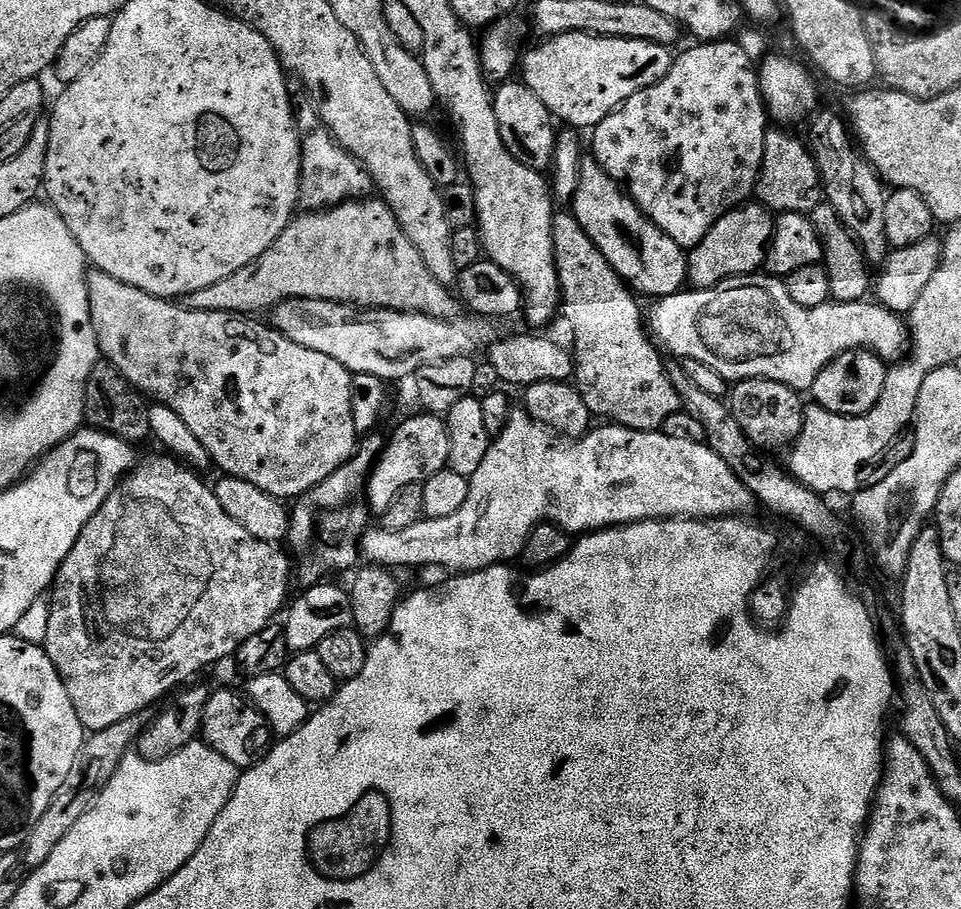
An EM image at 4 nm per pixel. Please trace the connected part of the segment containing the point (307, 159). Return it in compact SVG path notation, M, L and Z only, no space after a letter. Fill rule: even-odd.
M299 82L288 85L288 98L296 118L296 133L300 135L300 202L305 213L327 212L345 204L347 200L362 200L371 197L374 185L364 164L354 154L350 154L332 136L324 125L324 119L313 104L307 88Z

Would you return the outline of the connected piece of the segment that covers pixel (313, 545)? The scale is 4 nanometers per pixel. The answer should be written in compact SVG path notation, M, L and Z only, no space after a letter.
M365 435L363 447L352 459L334 474L330 474L330 478L326 478L295 501L296 509L293 507L290 512L290 541L292 540L294 547L300 548L296 556L294 552L294 560L298 565L298 580L301 580L301 585L319 584L331 577L328 576L331 572L344 572L347 568L357 567L356 560L361 559L360 540L370 528L368 478L386 443L383 435L376 435Z

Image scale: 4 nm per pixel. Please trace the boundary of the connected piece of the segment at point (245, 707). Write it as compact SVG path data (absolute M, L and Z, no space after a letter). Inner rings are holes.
M228 688L221 692L213 691L206 702L200 726L203 743L222 754L222 758L226 758L226 762L230 762L238 770L253 768L268 755L274 743L274 735L268 727L267 718L255 708L243 691L231 692Z

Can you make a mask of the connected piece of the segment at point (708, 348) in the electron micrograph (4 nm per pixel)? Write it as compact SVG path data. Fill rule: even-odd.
M753 274L751 276L739 277L738 282L731 286L717 286L714 288L698 288L695 290L681 290L675 292L672 296L666 296L655 301L656 309L652 312L652 324L650 323L650 332L654 337L655 343L669 357L677 356L680 362L693 360L694 362L703 362L706 366L710 366L710 370L718 370L718 374L722 374L729 382L739 382L741 380L773 380L774 382L782 382L786 386L797 390L805 390L804 388L815 389L817 387L816 379L818 374L822 374L822 370L826 370L826 366L830 366L830 362L834 362L834 358L838 358L847 352L866 351L873 352L885 362L900 362L905 359L906 353L910 348L910 329L906 323L905 317L895 316L888 308L883 308L880 304L872 304L868 300L859 300L858 302L850 302L849 304L838 304L829 302L818 306L817 308L803 308L798 306L798 302L794 302L794 298L790 298L788 293L788 285L783 279L769 276L767 274Z

